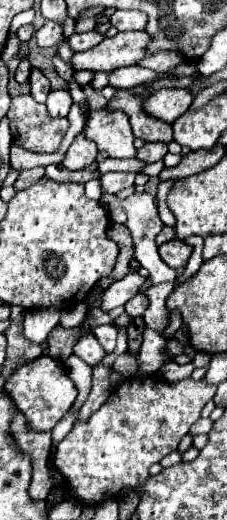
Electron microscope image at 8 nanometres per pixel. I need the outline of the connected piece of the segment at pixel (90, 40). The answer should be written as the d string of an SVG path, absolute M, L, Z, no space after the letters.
M88 31L88 33L74 33L68 41L72 51L88 51L90 47L96 47L104 37L98 31Z

